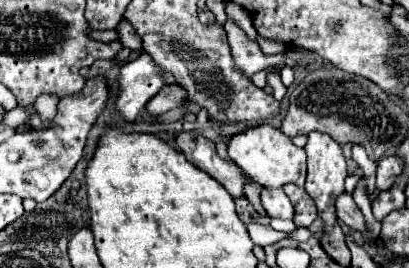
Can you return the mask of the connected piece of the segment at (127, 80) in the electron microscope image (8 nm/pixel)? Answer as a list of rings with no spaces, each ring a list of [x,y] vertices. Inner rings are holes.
[[[141,54],[133,62],[125,62],[117,76],[119,94],[115,108],[125,122],[133,122],[145,104],[165,86],[163,78],[157,74],[159,66],[153,64],[149,54]]]

